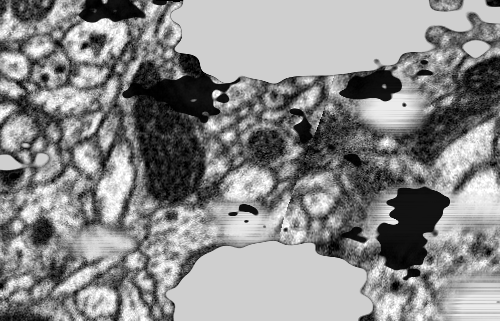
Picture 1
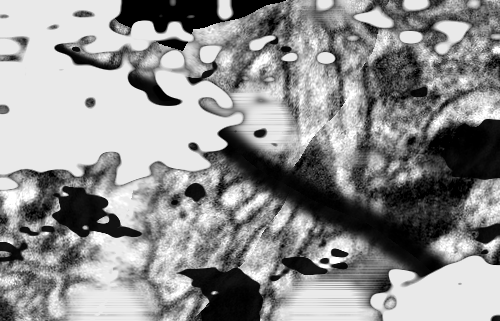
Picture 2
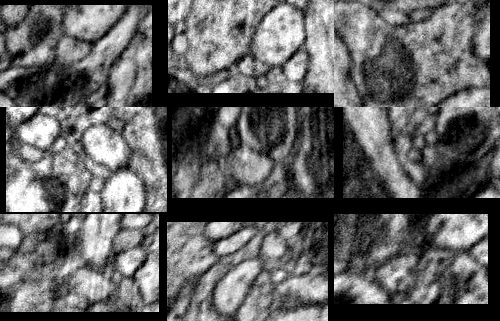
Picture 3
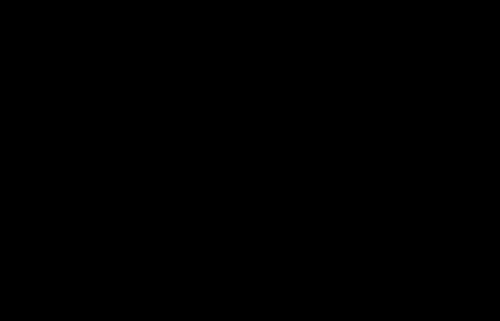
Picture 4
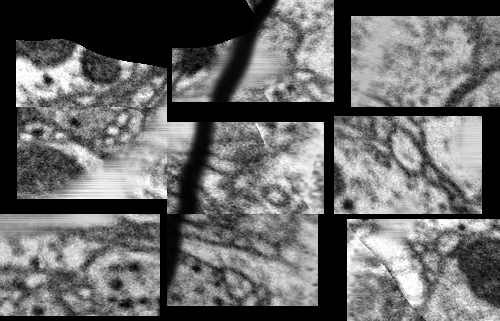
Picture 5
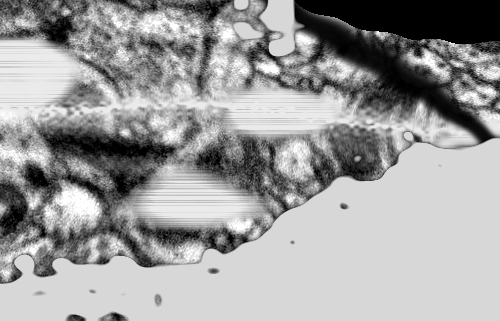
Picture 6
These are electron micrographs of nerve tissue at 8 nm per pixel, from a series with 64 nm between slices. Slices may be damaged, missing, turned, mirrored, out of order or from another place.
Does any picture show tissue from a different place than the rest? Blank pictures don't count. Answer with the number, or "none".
5

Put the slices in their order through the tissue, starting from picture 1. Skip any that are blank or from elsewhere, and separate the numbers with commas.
1, 6, 2, 3

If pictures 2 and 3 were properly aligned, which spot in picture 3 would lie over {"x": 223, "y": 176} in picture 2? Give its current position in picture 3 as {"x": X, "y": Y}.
{"x": 227, "y": 183}

